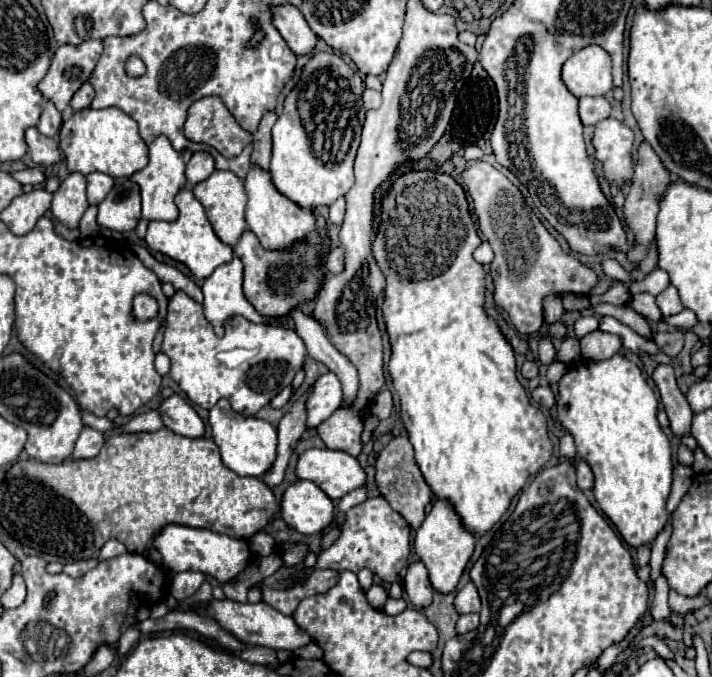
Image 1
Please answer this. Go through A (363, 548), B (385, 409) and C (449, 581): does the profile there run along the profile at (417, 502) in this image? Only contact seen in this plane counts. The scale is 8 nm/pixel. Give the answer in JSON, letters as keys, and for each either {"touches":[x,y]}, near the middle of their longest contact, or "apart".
{"A":{"touches":[397,511]},"B":"apart","C":{"touches":[420,524]}}

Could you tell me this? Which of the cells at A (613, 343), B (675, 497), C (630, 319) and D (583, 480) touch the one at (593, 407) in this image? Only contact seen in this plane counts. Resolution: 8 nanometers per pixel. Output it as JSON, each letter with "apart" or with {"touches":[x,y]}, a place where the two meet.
{"A":{"touches":[599,361]},"B":{"touches":[670,491]},"C":"apart","D":{"touches":[590,469]}}

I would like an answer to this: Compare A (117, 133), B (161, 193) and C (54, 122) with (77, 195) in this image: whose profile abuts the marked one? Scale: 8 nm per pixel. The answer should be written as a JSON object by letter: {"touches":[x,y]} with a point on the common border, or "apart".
{"A":{"touches":[79,172]},"B":"apart","C":"apart"}

